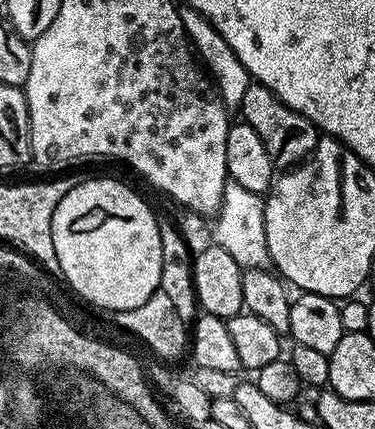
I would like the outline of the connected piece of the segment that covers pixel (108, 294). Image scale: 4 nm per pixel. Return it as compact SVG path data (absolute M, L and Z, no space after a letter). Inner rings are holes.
M88 178L62 196L53 216L54 252L60 265L62 278L72 285L80 298L92 306L115 312L138 308L160 289L162 280L162 236L158 214L148 207L140 194L135 194L124 182L116 178Z

